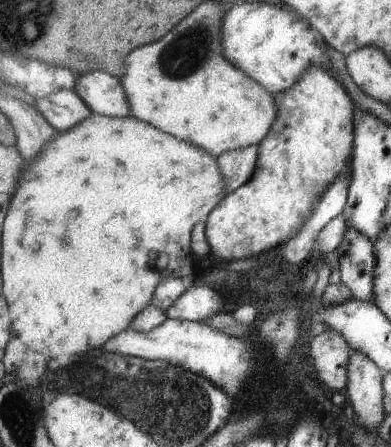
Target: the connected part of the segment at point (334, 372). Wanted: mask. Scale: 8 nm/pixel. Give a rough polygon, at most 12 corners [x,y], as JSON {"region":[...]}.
{"region":[[328,329],[309,346],[318,379],[334,398],[347,383],[348,343]]}

